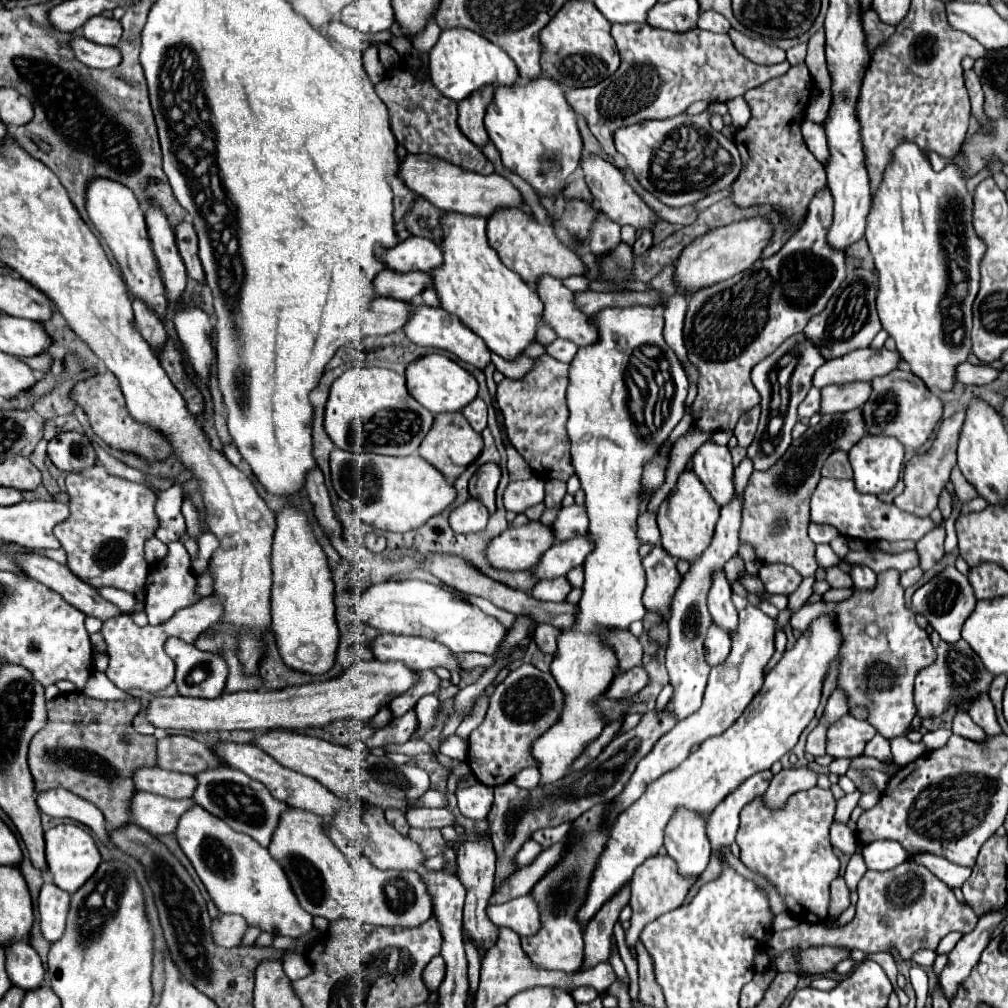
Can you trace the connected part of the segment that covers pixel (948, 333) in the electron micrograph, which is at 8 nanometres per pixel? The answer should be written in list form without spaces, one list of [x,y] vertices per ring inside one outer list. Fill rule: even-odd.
[[[909,140],[901,142],[893,150],[893,160],[885,168],[883,180],[881,180],[881,184],[875,190],[875,196],[873,196],[873,202],[871,202],[871,210],[869,210],[869,216],[867,216],[865,238],[869,242],[871,254],[875,258],[875,268],[879,272],[877,312],[879,312],[883,330],[887,330],[887,334],[897,342],[897,350],[903,356],[903,360],[909,364],[909,370],[913,374],[917,374],[927,384],[927,388],[931,388],[931,390],[951,390],[951,386],[955,382],[955,378],[953,378],[955,366],[965,362],[967,354],[971,352],[971,336],[969,336],[971,334],[971,304],[973,304],[973,300],[975,300],[975,296],[979,292],[979,280],[981,280],[979,264],[981,264],[981,260],[985,256],[985,250],[987,250],[983,238],[979,238],[979,234],[973,228],[973,194],[967,190],[967,176],[965,176],[965,172],[959,166],[955,166],[955,164],[951,164],[951,166],[947,164],[941,172],[935,172],[925,150],[921,150],[919,146],[915,146]]]

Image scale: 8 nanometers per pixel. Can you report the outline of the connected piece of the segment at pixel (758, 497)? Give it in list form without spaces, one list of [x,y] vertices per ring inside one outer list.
[[[859,408],[837,416],[823,416],[817,426],[809,426],[801,438],[795,438],[787,452],[769,470],[755,470],[751,474],[743,494],[745,502],[739,540],[753,546],[759,562],[793,566],[803,578],[817,572],[819,564],[815,560],[815,542],[807,536],[811,494],[821,480],[821,468],[827,456],[833,450],[849,452],[863,438],[863,434],[865,428]]]

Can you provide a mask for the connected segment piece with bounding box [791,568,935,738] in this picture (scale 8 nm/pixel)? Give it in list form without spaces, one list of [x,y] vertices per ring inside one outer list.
[[[883,570],[877,574],[873,590],[855,590],[851,598],[839,604],[805,604],[791,616],[791,628],[803,632],[819,614],[829,610],[839,614],[839,630],[843,634],[839,686],[849,696],[849,708],[869,708],[869,722],[885,738],[907,736],[911,732],[911,720],[917,712],[913,704],[913,680],[919,668],[925,668],[935,660],[929,634],[917,626],[915,612],[905,608],[899,576],[899,570]]]

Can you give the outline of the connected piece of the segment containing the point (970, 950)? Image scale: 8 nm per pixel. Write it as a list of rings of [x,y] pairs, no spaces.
[[[1007,908],[995,914],[987,914],[987,918],[981,918],[977,928],[969,934],[963,934],[957,946],[949,952],[949,962],[941,970],[941,976],[939,976],[939,986],[949,1002],[957,994],[961,982],[969,978],[973,966],[979,962],[983,948],[989,944],[993,928],[1005,918],[1005,914],[1007,914]]]

